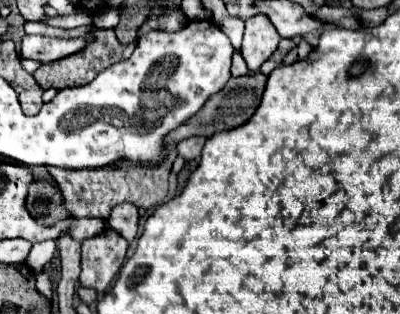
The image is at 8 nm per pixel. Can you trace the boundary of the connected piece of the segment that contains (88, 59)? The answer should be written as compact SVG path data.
M86 26L86 28L78 28L78 30L64 30L60 36L82 36L82 34L88 32L88 30L96 34L96 40L90 42L80 54L72 54L72 56L60 60L60 62L44 64L44 66L40 66L40 68L34 72L36 82L38 82L44 90L48 90L48 88L58 88L58 90L62 90L62 88L70 88L70 86L84 86L84 84L88 84L90 80L94 80L98 72L106 70L108 66L112 66L112 64L116 64L116 62L120 62L120 60L124 58L126 46L122 46L122 44L116 40L114 30L102 30L102 28Z

